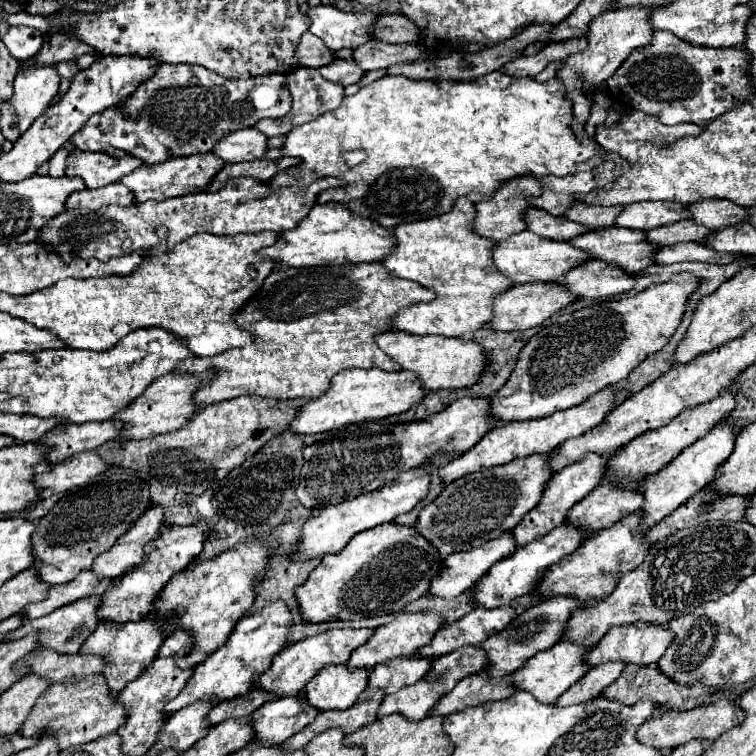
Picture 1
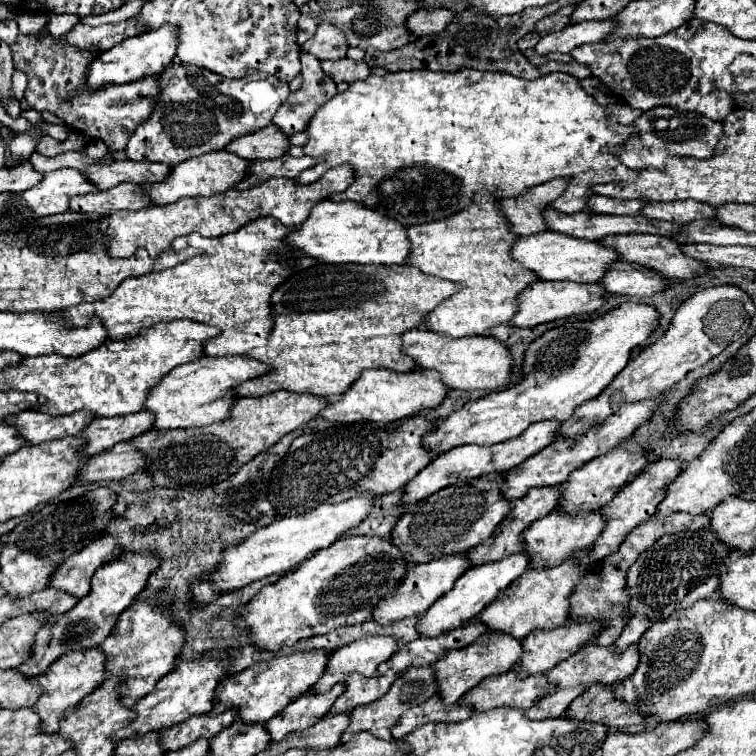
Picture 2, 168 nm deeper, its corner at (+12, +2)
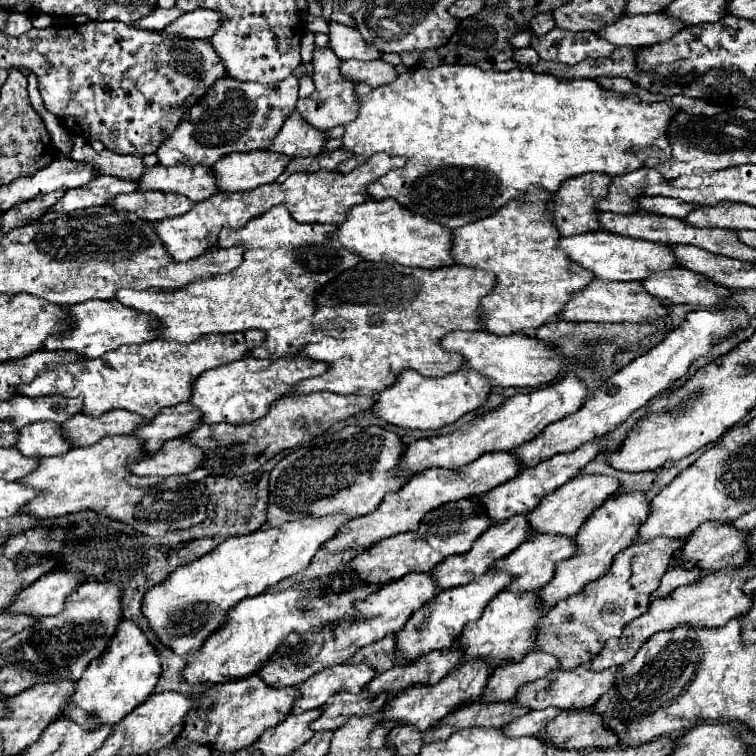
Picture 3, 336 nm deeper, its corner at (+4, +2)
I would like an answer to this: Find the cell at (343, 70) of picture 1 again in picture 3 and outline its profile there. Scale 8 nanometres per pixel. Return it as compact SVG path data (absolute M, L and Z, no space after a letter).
M346 60L340 66L340 72L350 82L364 82L372 88L392 82L398 74L392 64L386 64L382 60L362 62L362 60Z

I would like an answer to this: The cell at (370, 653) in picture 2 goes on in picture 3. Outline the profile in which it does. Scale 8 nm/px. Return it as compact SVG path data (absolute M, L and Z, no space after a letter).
M368 662L330 666L318 672L316 676L310 676L304 684L300 684L300 700L296 700L296 708L292 708L292 712L306 712L312 708L320 708L340 688L346 688L348 692L356 694L374 676L376 672Z

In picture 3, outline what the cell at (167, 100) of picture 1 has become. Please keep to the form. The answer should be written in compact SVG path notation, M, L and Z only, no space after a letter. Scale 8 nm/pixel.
M312 64L300 66L292 76L276 84L240 82L230 76L218 78L212 88L184 112L172 136L168 136L156 150L158 162L164 166L190 164L212 166L220 156L228 152L250 152L268 148L268 140L276 136L284 120L292 114L298 100L298 78L302 72L312 74Z

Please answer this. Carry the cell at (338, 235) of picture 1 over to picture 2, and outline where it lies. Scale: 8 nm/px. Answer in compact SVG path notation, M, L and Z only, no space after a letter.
M322 200L318 202L310 218L294 230L288 238L288 244L306 250L312 258L328 264L406 264L410 256L410 244L406 236L406 226L380 212L372 212L364 208L364 204L356 202L334 202Z

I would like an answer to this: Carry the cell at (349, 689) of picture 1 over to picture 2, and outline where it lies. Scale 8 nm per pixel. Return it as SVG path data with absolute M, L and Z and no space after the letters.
M336 684L326 694L302 694L294 702L290 702L278 716L268 720L264 728L268 728L268 734L272 742L282 740L290 732L302 732L308 726L316 724L324 714L330 712L334 700L344 692L344 684Z

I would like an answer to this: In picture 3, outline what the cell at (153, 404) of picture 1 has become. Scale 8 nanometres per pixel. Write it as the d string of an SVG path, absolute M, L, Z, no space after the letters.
M246 356L236 362L202 372L192 382L192 396L188 402L202 412L200 422L204 424L214 424L214 422L246 424L262 418L274 400L290 394L294 382L318 376L324 372L324 368L326 368L324 364L314 360L302 360L300 356L278 358L278 360L258 360Z

